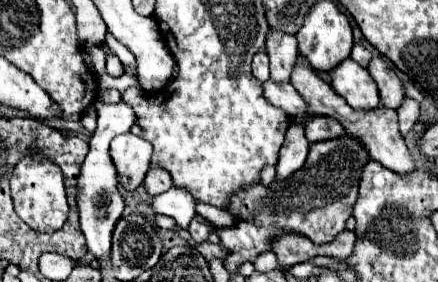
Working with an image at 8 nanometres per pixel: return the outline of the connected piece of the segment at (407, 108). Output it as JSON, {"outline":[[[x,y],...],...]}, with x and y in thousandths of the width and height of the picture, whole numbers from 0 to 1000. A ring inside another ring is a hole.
{"outline":[[[927,348],[909,390],[909,418],[913,418],[913,468],[927,482],[959,418],[959,369],[941,348]]]}

